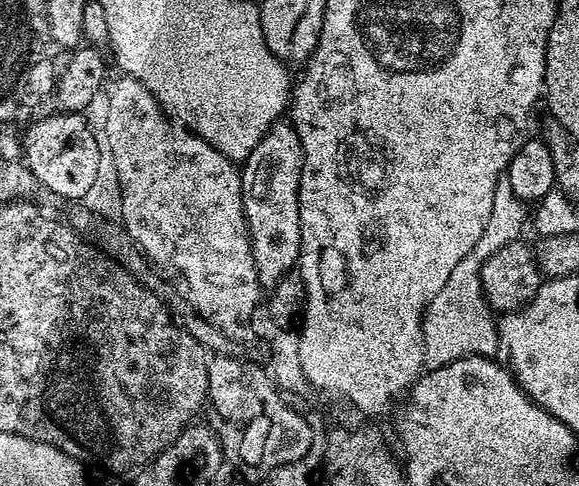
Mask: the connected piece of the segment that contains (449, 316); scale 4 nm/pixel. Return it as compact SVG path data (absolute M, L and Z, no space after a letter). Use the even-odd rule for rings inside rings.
M506 180L500 181L494 192L494 208L490 208L490 220L486 232L478 239L478 244L464 258L464 265L450 272L450 280L442 287L442 292L430 300L424 311L422 327L424 329L424 361L429 367L449 366L454 360L470 356L492 356L500 348L498 318L484 299L484 290L480 286L480 269L484 261L498 248L517 241L524 230L525 203L515 194Z

